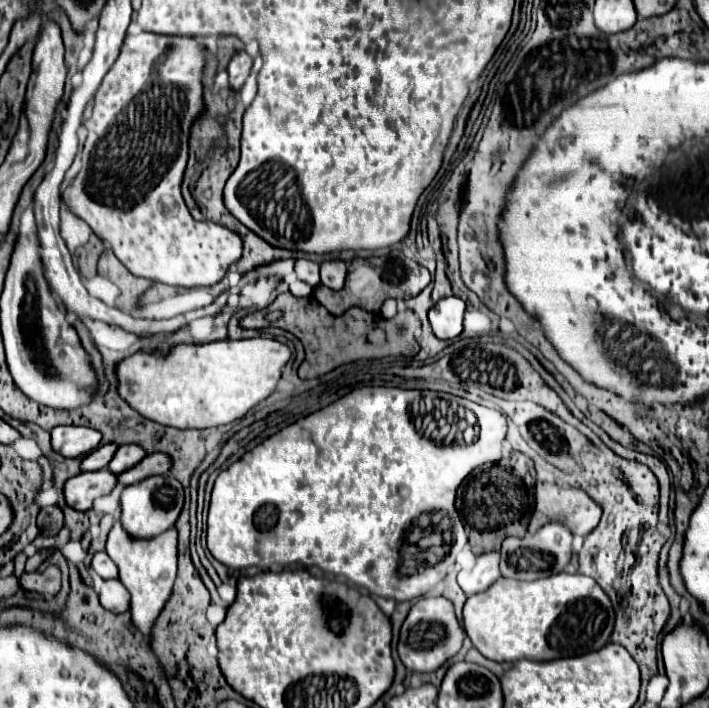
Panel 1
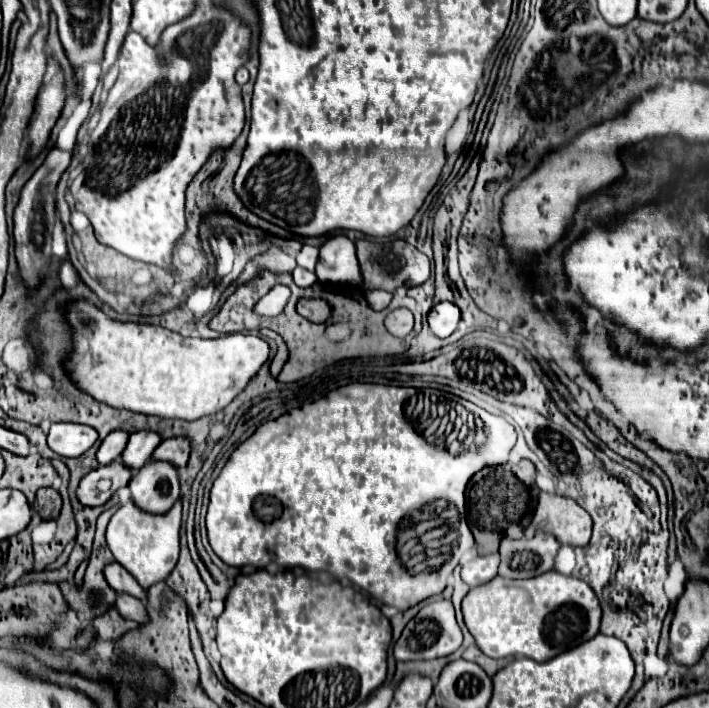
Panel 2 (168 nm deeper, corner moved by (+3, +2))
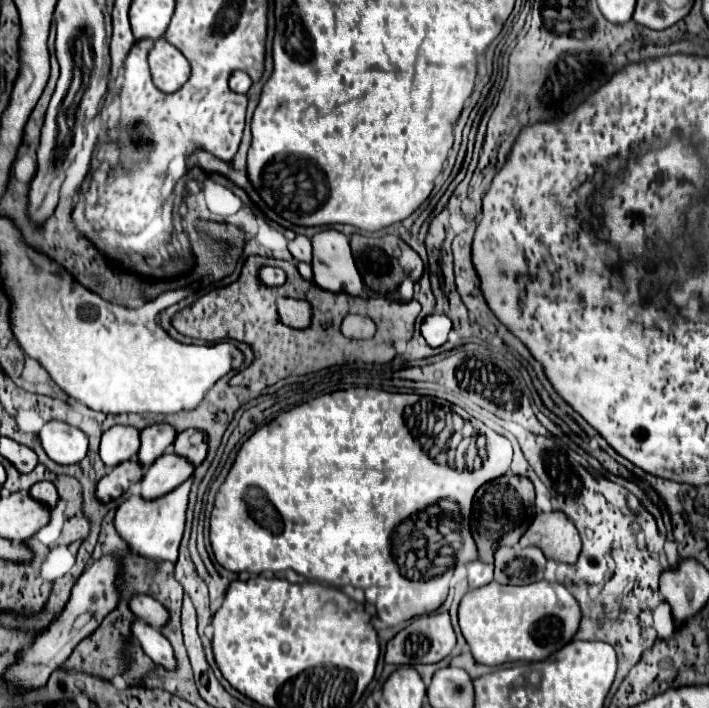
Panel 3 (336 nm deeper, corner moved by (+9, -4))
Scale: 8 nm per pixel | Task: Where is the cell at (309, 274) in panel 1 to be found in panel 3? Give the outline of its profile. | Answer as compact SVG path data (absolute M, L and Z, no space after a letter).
M297 236L293 242L289 242L289 252L297 262L311 262L311 242L305 236Z

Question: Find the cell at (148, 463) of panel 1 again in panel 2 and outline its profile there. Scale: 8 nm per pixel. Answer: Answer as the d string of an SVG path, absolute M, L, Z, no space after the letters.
M171 438L171 440L163 440L157 450L153 452L153 458L157 460L167 460L177 468L183 468L189 460L191 454L191 440L187 438Z

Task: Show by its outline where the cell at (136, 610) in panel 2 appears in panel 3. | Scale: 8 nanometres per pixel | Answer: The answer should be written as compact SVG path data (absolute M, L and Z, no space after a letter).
M135 618L131 624L131 632L133 638L141 644L141 648L145 650L145 654L155 662L161 664L165 668L175 668L175 656L173 656L173 648L169 644L169 640L153 626L149 626L147 622Z

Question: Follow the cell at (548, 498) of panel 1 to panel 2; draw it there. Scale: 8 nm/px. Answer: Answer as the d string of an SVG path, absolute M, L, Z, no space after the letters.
M541 492L533 522L525 530L525 536L531 538L537 532L553 534L567 546L587 546L591 538L591 516L571 498Z

